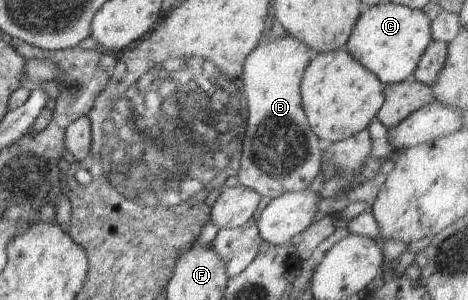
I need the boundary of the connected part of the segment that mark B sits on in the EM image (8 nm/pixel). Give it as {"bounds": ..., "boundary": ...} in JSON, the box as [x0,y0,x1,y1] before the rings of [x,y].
{"bounds":[238,35,323,199],"boundary":[[[285,35],[283,37],[270,37],[270,41],[263,44],[261,47],[255,47],[251,53],[245,58],[243,63],[243,91],[247,100],[247,127],[245,128],[245,135],[243,137],[242,145],[242,156],[238,171],[238,183],[247,187],[247,189],[253,189],[257,191],[260,197],[267,197],[267,199],[273,199],[279,197],[281,194],[289,192],[300,192],[305,191],[313,183],[313,179],[317,177],[317,173],[323,169],[322,157],[323,157],[323,142],[313,133],[311,127],[309,127],[307,116],[303,111],[300,94],[300,83],[305,73],[305,69],[308,68],[309,62],[311,61],[309,55],[309,45],[301,43],[297,37],[291,37],[291,35]]]}

